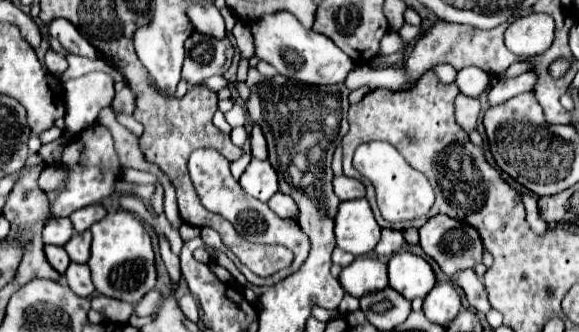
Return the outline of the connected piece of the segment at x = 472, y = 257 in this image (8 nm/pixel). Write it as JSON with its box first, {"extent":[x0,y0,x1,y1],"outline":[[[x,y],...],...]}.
{"extent":[419,214,485,276],"outline":[[[437,214],[437,216],[429,218],[425,226],[419,228],[419,236],[421,236],[419,244],[421,244],[423,252],[429,258],[433,258],[447,276],[453,276],[467,268],[475,268],[477,264],[483,262],[483,252],[485,252],[483,240],[481,240],[479,232],[463,220],[455,220],[445,214]]]}

